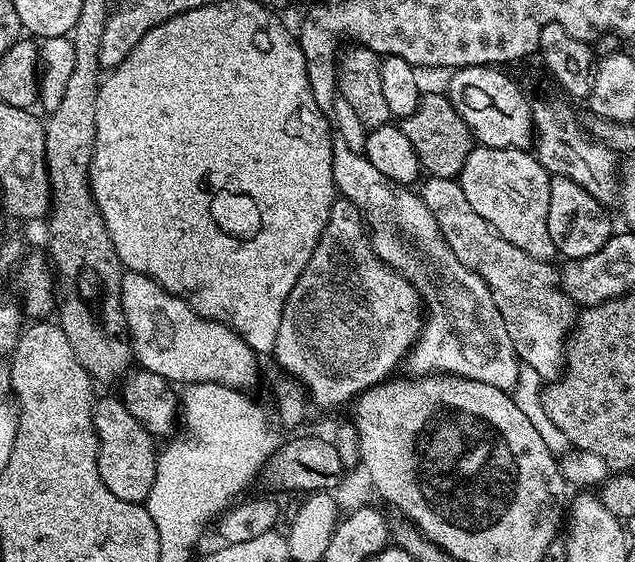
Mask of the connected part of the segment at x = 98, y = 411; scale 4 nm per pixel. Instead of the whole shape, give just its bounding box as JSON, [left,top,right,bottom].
[91,395,157,504]

